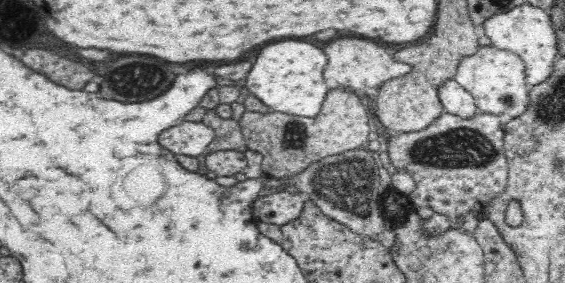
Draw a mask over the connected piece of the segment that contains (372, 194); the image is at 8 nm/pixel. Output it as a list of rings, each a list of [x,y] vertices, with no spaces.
[[[361,147],[359,149],[343,151],[336,155],[329,155],[320,161],[310,164],[304,171],[293,175],[289,180],[279,181],[279,179],[267,177],[263,182],[263,186],[274,189],[281,188],[282,185],[295,186],[297,192],[306,198],[310,198],[329,218],[348,226],[351,231],[359,235],[371,237],[372,240],[379,242],[393,254],[393,252],[397,252],[399,243],[397,243],[397,235],[395,235],[394,230],[388,228],[386,221],[381,217],[381,212],[379,212],[379,168],[380,164],[376,155],[366,149],[366,147]]]

